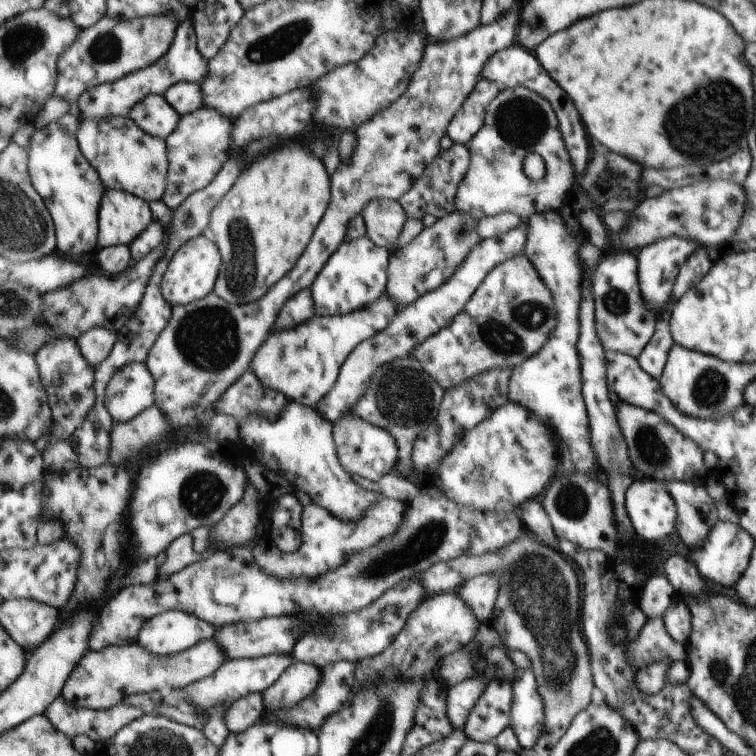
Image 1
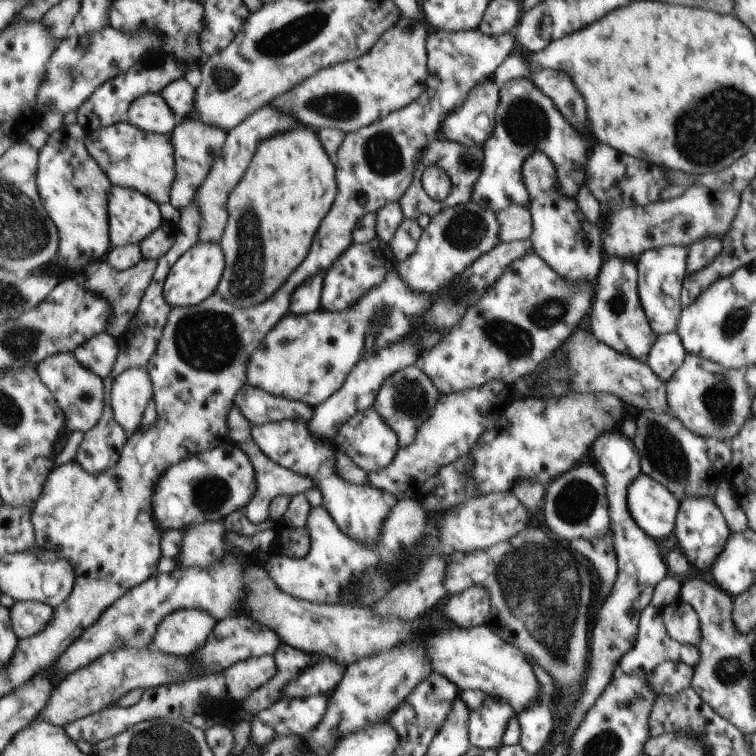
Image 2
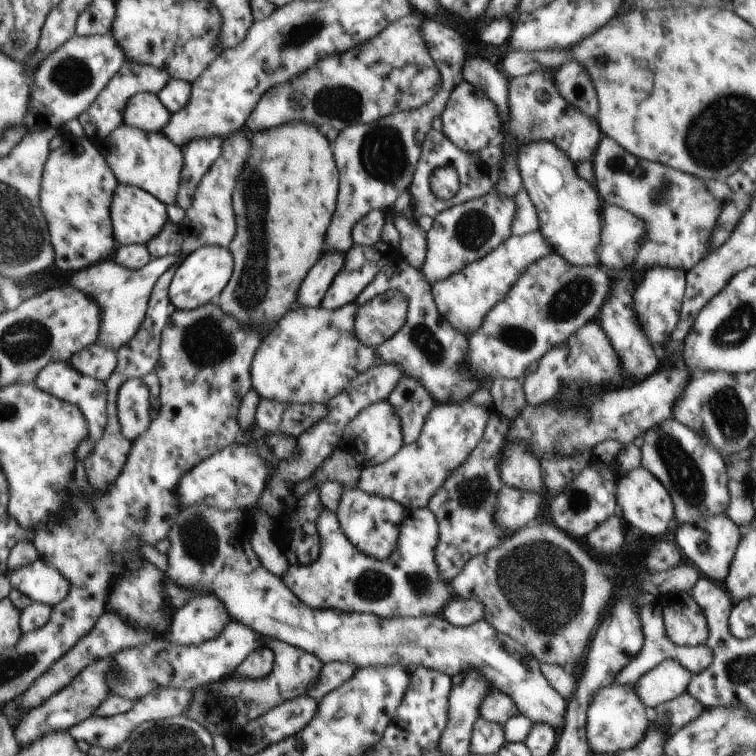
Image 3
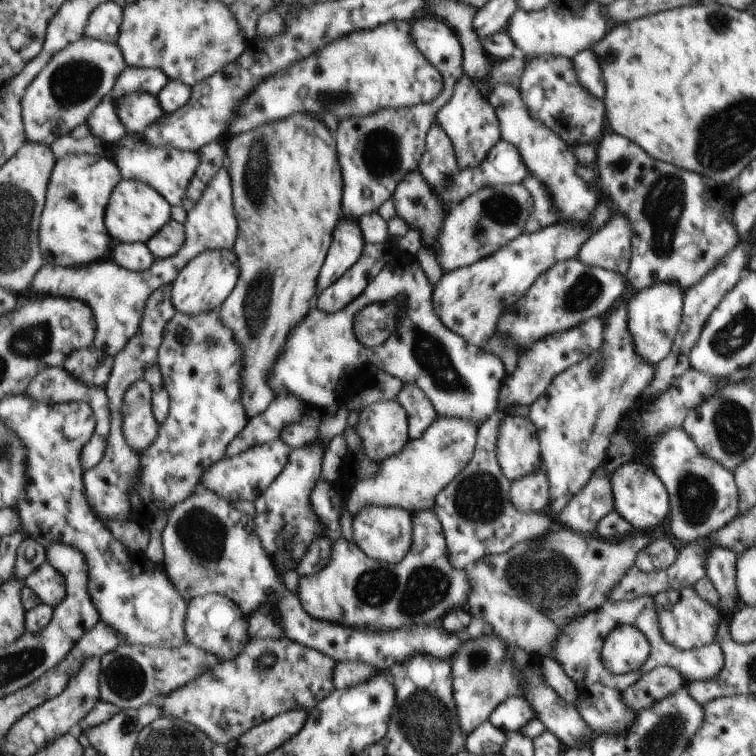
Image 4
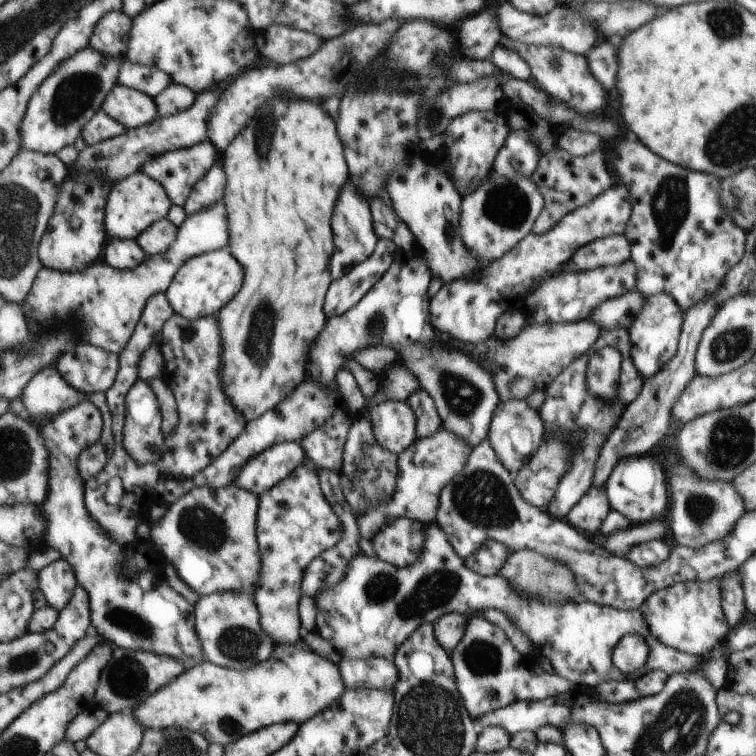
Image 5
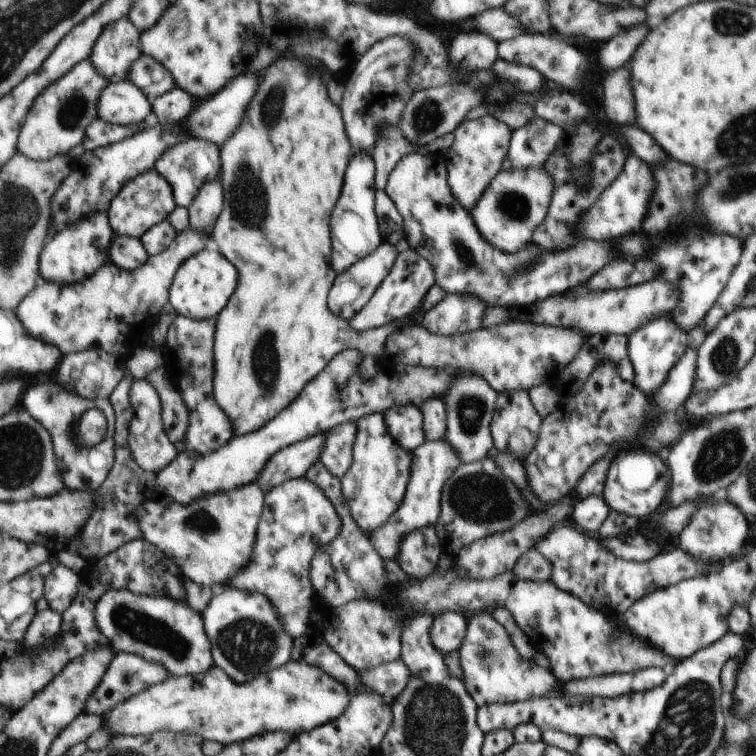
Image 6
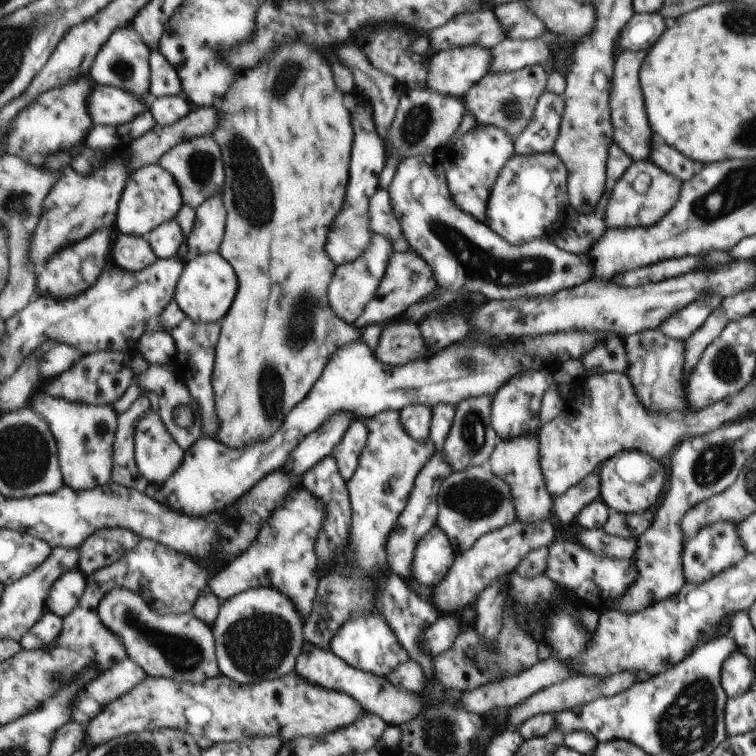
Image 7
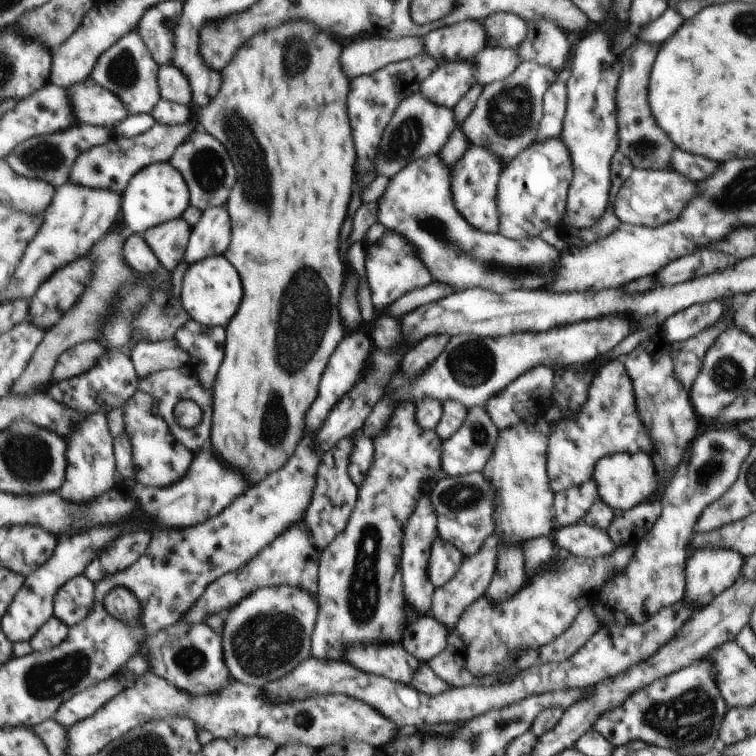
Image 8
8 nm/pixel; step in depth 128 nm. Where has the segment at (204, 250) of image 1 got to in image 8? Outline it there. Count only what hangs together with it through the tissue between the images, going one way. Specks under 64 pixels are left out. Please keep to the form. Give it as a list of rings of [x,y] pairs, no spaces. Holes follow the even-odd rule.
[[[224,254],[207,257],[191,265],[184,272],[181,288],[182,303],[190,314],[190,318],[201,324],[227,328],[234,320],[233,316],[239,312],[243,296],[245,296],[245,290],[243,290],[239,271]]]

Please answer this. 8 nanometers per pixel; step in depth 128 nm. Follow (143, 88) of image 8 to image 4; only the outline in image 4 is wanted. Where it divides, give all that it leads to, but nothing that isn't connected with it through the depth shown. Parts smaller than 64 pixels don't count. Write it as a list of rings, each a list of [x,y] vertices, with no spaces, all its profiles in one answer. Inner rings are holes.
[[[115,1],[103,3],[91,13],[85,35],[118,44],[123,21],[124,8],[119,6],[119,3]]]

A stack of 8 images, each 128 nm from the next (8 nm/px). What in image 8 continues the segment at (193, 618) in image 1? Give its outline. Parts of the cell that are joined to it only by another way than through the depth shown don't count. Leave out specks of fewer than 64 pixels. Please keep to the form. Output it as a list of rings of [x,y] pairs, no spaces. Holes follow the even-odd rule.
[[[279,585],[257,590],[224,616],[223,646],[235,681],[265,688],[312,656],[312,638],[319,618],[318,596],[307,589]]]

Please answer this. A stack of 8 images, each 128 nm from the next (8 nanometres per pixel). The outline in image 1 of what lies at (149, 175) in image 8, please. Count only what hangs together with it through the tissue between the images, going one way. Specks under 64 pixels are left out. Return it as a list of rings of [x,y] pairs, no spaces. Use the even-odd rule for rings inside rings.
[[[106,189],[100,208],[99,246],[130,246],[153,221],[146,199],[126,190]]]

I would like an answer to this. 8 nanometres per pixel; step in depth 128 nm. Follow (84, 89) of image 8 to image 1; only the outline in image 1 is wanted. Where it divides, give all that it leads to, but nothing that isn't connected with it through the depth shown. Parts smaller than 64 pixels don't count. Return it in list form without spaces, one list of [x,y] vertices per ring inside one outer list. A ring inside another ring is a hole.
[[[150,95],[138,102],[130,116],[144,131],[166,139],[178,128],[182,116],[165,95]]]

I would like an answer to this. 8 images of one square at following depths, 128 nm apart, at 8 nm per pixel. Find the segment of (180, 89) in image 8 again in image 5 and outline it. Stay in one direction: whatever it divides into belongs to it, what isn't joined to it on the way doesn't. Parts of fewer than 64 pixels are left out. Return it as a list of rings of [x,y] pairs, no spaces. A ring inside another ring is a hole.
[[[123,60],[118,82],[122,85],[143,91],[153,98],[158,97],[171,83],[173,79],[159,67],[145,66]]]

